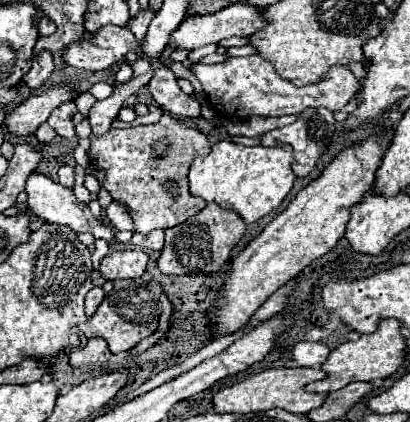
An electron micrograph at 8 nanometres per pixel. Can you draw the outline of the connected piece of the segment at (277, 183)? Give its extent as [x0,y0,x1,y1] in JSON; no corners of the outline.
[189,140,295,224]

